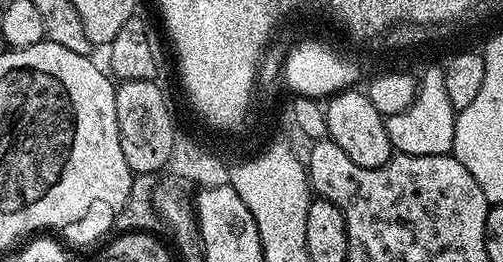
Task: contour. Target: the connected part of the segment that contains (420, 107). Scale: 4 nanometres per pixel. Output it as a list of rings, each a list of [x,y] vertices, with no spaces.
[[[439,66],[430,68],[424,76],[419,76],[414,101],[410,101],[402,113],[394,113],[384,120],[393,152],[418,157],[449,154],[454,145],[456,113],[454,105],[450,105],[450,96],[446,93],[443,70]]]

